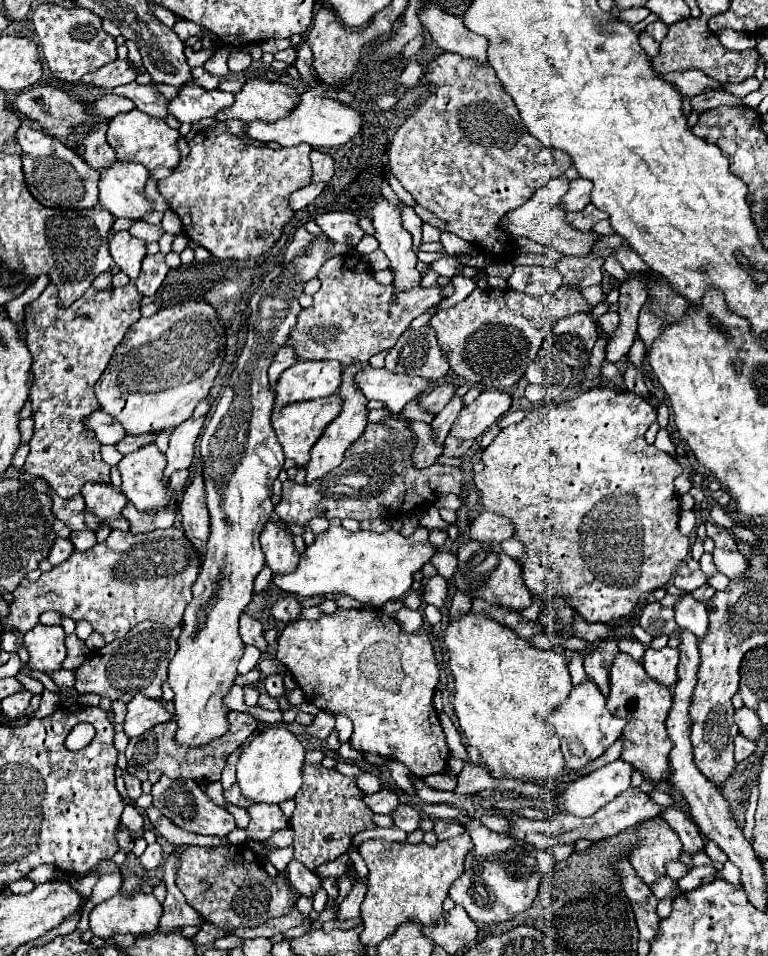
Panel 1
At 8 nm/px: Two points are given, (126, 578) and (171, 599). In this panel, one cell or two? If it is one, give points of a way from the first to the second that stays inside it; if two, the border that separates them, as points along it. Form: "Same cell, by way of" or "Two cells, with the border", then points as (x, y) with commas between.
Same cell, by way of (147, 592)

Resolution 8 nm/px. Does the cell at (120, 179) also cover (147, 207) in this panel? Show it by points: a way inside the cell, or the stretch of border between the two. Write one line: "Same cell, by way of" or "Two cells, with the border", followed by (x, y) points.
Same cell, by way of (130, 195)

